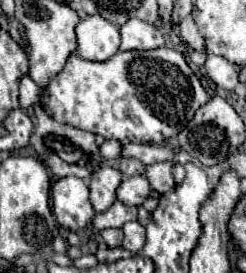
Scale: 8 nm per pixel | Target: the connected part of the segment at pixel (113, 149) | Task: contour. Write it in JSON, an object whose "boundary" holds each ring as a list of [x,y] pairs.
{"boundary":[[[105,140],[101,146],[99,146],[99,152],[105,160],[113,160],[115,156],[121,154],[121,144],[115,142],[115,140]]]}

